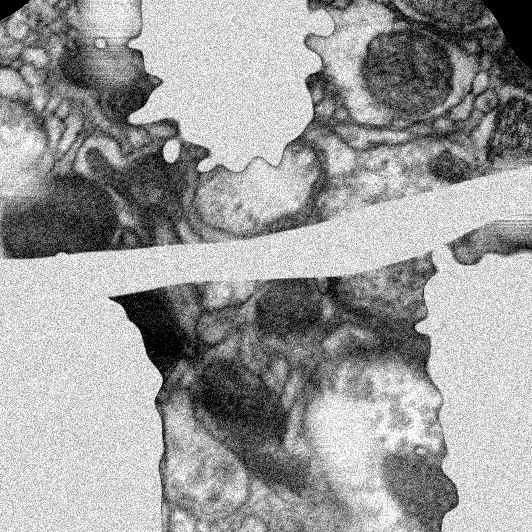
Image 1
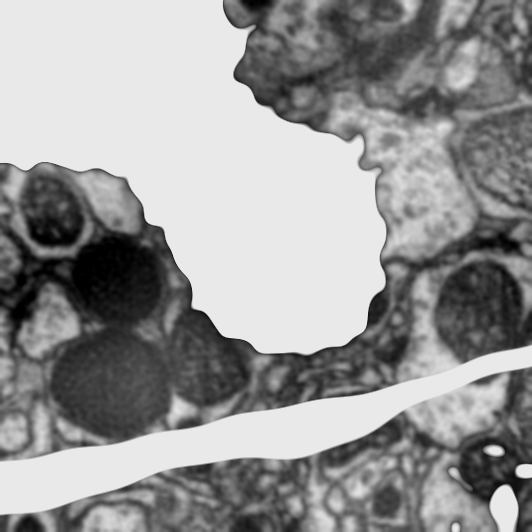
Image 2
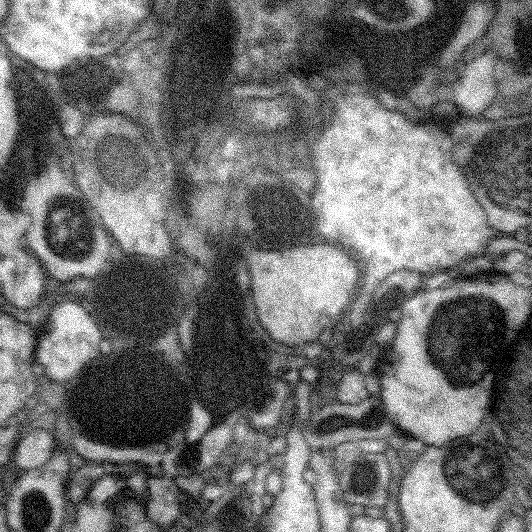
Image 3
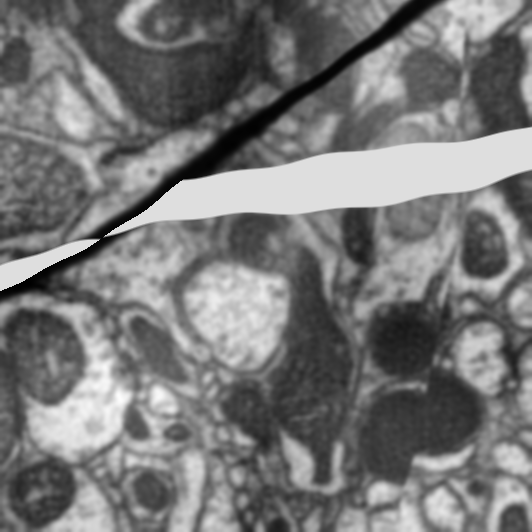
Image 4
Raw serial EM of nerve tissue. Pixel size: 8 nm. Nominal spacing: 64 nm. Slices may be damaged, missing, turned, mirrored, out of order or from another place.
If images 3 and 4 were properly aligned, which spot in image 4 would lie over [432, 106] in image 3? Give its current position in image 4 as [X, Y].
[115, 128]

